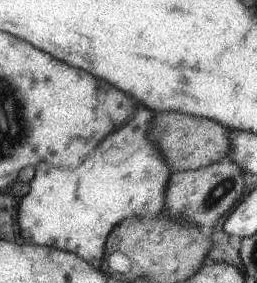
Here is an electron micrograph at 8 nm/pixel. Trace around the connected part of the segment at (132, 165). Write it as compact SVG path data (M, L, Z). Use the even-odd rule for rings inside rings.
M136 103L135 110L127 122L104 137L98 145L94 146L94 151L88 155L86 161L81 161L80 165L71 170L62 171L54 167L50 169L48 163L38 163L36 173L28 183L28 192L16 200L18 201L16 219L21 235L20 240L26 239L27 244L34 243L48 245L54 249L64 249L79 255L92 267L101 267L105 239L119 221L130 215L153 218L162 214L165 181L172 171L159 155L152 140L147 137L147 127L153 113L144 104Z

